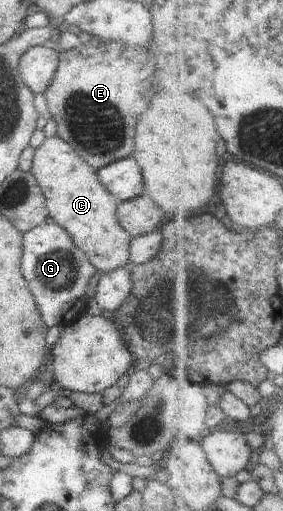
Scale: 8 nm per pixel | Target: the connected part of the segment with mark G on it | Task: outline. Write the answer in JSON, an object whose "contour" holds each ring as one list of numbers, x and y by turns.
{"contour":[[43,224,23,234,22,273,46,328,70,324,87,311,86,287,96,269,61,226]]}

